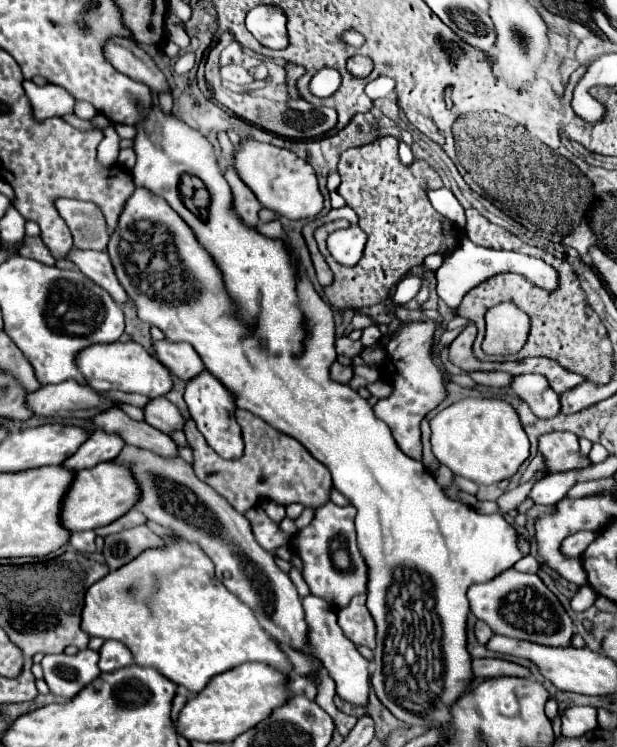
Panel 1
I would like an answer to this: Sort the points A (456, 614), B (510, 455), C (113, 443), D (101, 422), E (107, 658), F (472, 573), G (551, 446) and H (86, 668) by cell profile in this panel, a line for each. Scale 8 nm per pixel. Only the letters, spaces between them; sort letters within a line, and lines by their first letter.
A F
B
C
D
E
G
H

